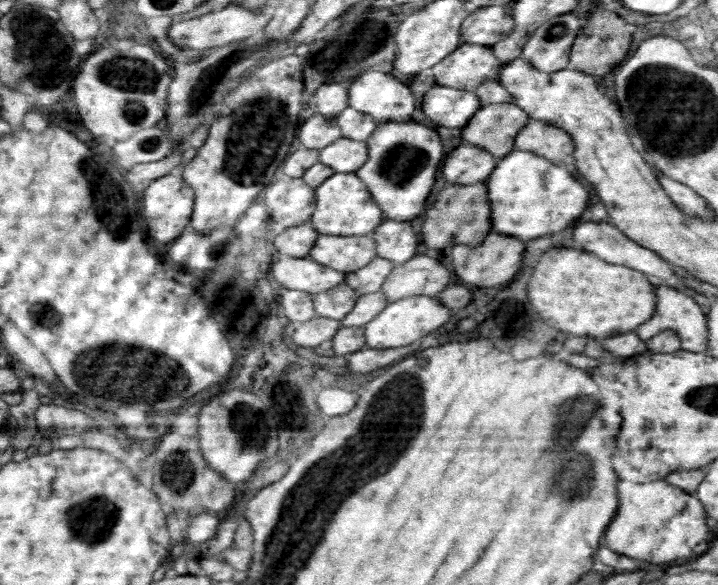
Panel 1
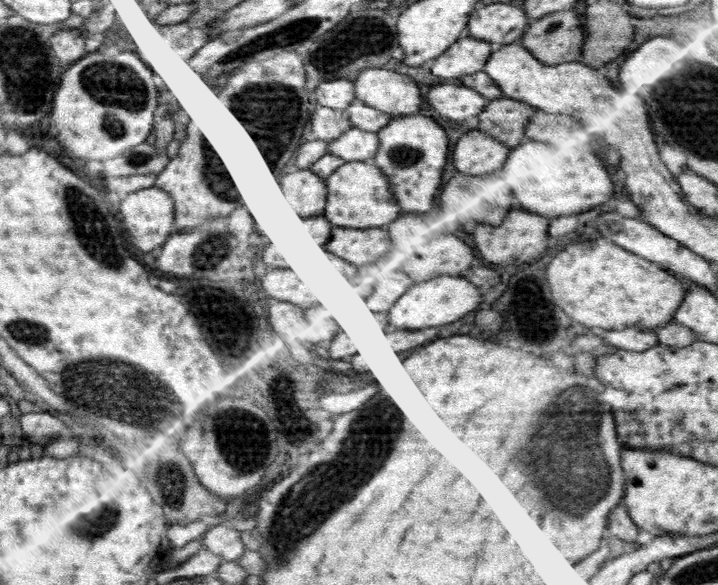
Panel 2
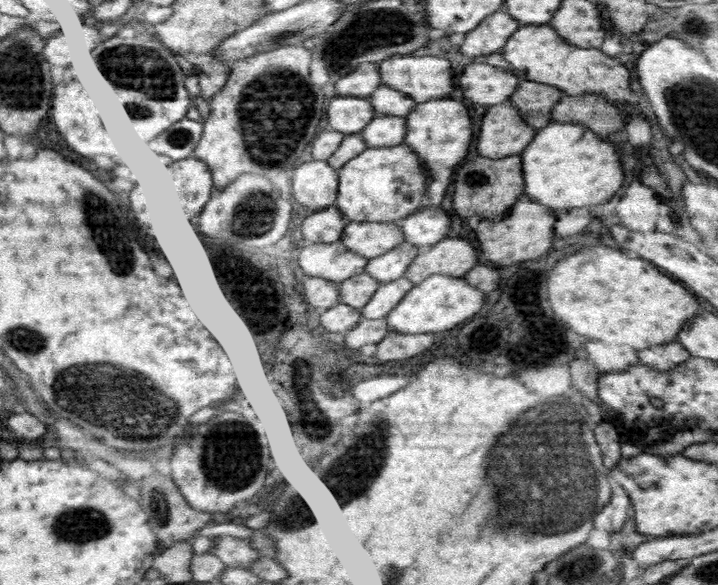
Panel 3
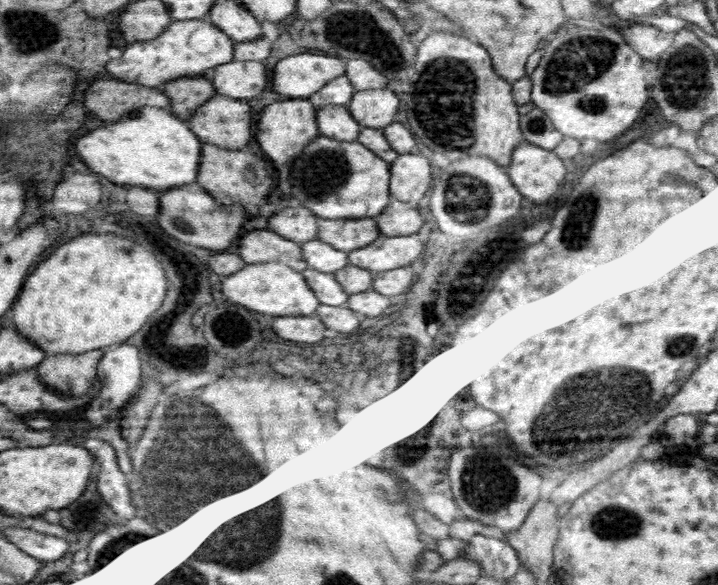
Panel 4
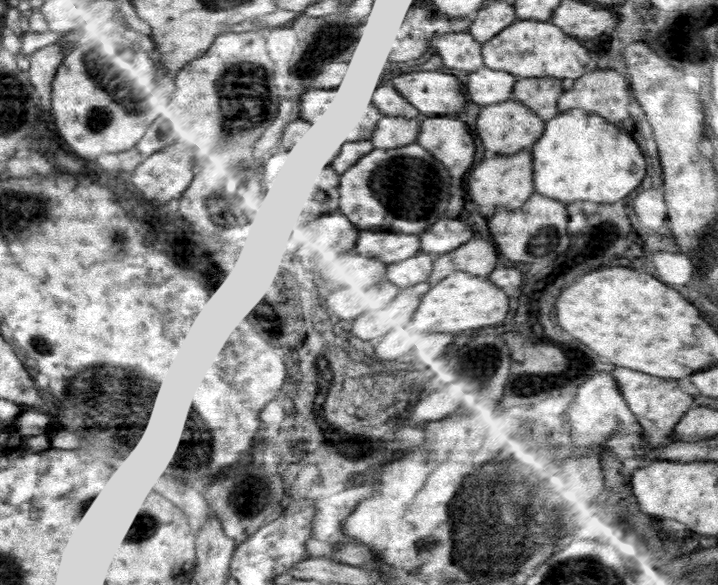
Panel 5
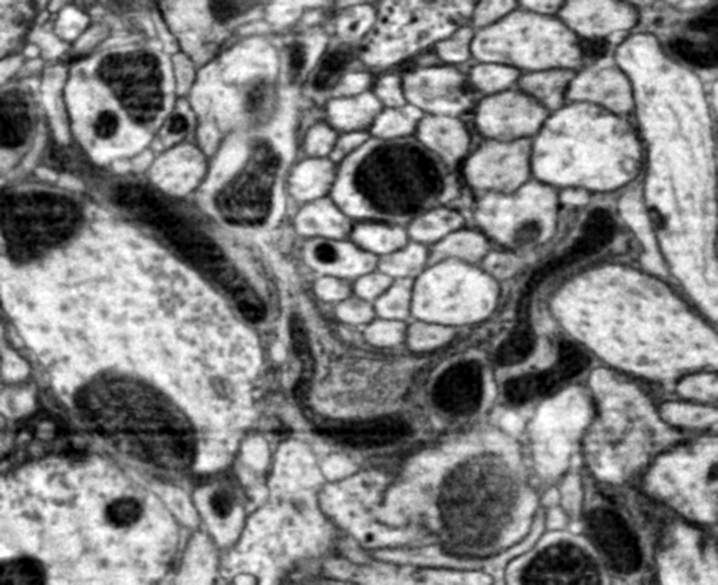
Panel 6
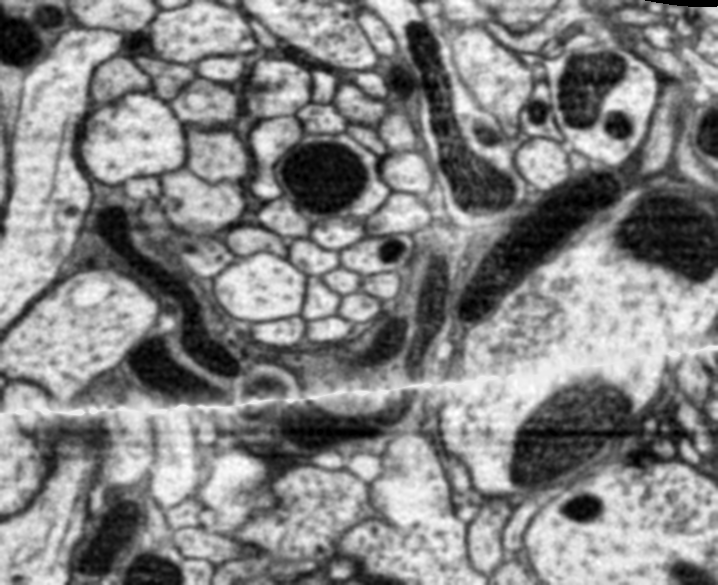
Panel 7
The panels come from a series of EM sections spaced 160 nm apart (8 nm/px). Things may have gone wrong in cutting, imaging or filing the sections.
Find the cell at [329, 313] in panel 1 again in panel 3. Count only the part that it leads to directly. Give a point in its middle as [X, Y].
[358, 291]

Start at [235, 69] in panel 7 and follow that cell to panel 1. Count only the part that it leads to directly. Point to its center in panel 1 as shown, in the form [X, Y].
[452, 108]

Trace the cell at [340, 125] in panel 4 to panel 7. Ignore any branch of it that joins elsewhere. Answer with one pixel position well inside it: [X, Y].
[325, 119]

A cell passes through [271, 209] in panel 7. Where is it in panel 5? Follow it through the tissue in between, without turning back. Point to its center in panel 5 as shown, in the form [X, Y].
[445, 236]

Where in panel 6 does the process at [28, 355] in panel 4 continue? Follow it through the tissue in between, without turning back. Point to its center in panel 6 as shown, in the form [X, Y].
[708, 387]

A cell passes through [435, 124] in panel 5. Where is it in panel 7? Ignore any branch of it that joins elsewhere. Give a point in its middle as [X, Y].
[271, 138]

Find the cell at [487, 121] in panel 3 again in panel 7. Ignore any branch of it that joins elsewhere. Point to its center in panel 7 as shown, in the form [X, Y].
[205, 104]

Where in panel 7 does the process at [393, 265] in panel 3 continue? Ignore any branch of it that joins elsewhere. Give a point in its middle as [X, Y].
[309, 258]

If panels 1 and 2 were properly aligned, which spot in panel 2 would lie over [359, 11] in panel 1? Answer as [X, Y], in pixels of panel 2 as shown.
[360, 10]

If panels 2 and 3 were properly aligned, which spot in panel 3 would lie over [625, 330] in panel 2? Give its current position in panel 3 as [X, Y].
[619, 337]

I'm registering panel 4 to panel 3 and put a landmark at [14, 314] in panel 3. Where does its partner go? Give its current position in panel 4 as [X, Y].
[694, 315]

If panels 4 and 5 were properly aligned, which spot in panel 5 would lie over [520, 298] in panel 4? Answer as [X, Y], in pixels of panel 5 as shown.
[179, 309]

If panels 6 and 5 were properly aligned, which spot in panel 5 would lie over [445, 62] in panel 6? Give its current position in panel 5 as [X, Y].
[455, 65]

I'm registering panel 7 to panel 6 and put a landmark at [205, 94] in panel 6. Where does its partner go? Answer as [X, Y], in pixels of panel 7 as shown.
[518, 93]

